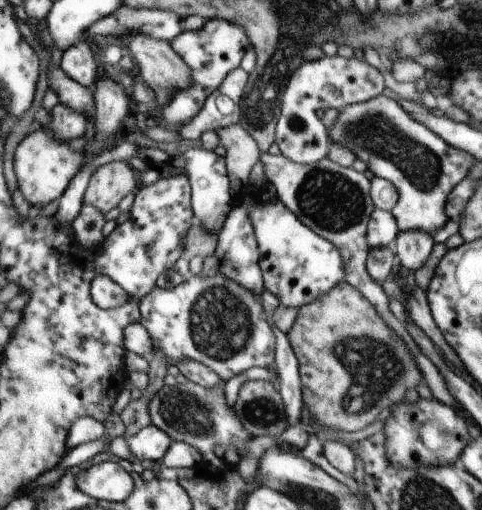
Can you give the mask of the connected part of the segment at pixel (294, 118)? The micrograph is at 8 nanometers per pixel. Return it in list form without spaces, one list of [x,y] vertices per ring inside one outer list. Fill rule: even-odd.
[[[338,54],[301,62],[290,75],[282,93],[280,114],[275,124],[275,145],[279,153],[300,164],[314,164],[327,154],[328,133],[315,115],[318,109],[339,110],[346,104],[354,104],[377,97],[384,89],[384,79],[377,68],[352,56],[349,59]]]

